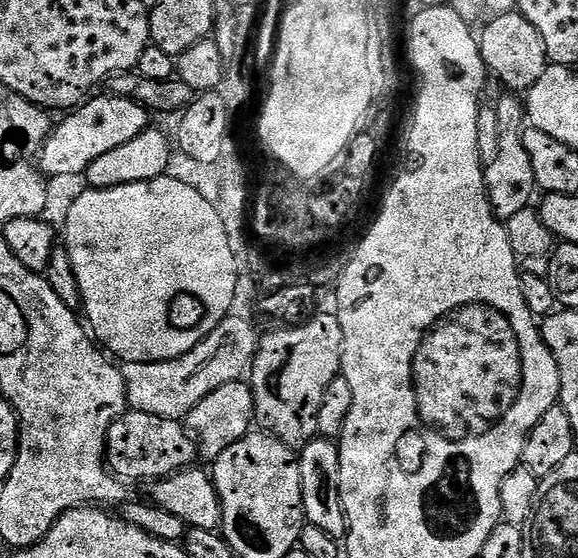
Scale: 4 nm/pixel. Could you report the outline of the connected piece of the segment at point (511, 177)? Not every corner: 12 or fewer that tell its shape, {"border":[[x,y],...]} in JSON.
{"border":[[517,95],[497,101],[500,144],[486,196],[503,222],[531,207],[536,185]]}

